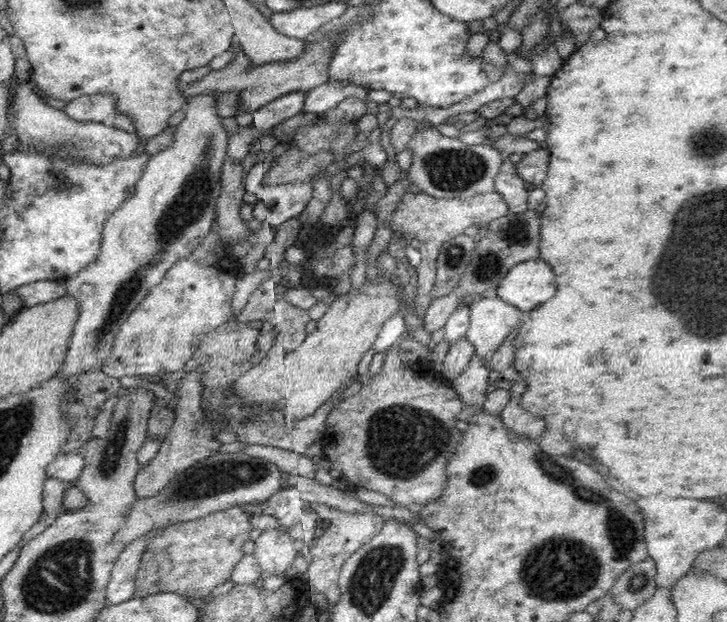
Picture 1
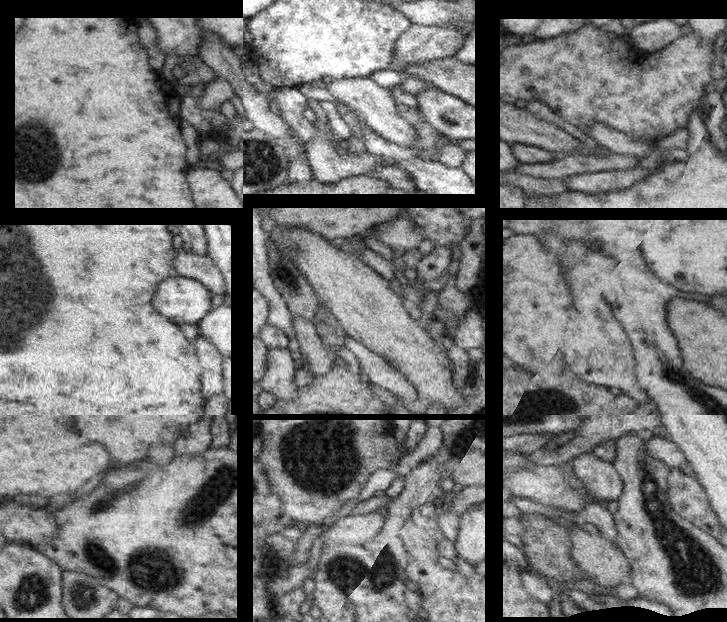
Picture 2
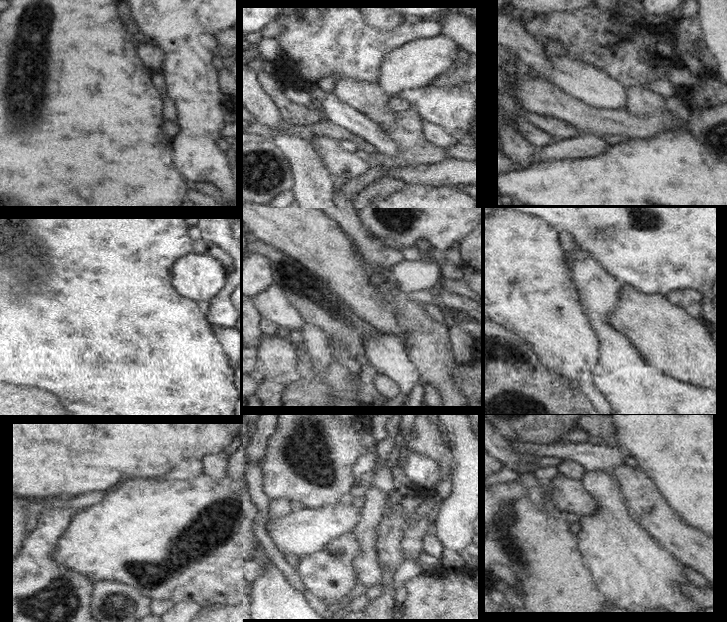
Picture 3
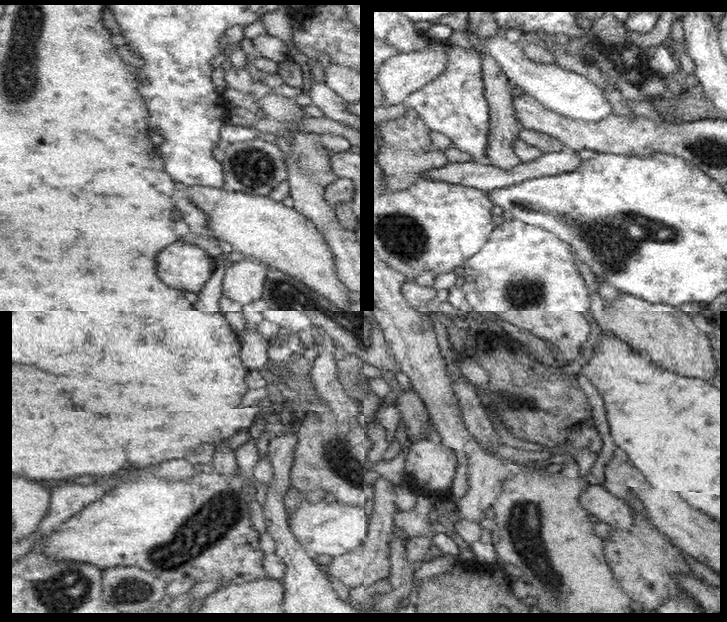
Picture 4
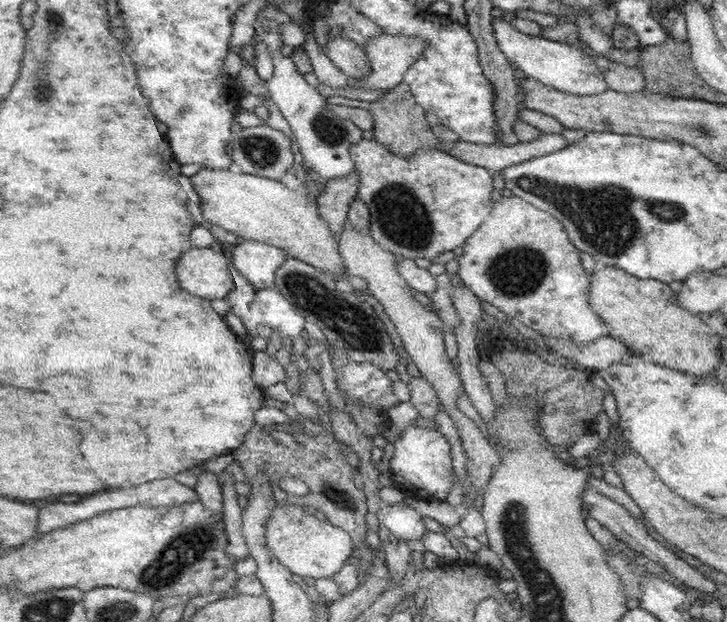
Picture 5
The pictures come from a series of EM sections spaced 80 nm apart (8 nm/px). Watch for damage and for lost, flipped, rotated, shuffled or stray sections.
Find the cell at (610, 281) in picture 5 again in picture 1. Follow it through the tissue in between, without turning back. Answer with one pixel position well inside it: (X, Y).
(26, 350)

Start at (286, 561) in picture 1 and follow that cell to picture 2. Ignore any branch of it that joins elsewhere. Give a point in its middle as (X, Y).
(476, 543)

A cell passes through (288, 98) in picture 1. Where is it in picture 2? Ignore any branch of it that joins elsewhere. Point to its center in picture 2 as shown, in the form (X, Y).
(457, 120)

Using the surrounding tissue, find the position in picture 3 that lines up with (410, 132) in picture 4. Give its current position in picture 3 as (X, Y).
(403, 128)

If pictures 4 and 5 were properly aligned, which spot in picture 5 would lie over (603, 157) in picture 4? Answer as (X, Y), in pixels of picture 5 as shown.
(598, 135)

